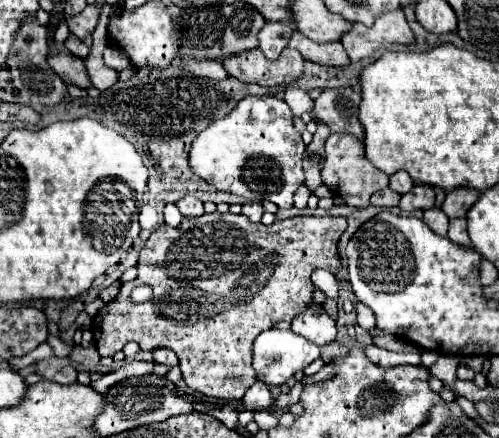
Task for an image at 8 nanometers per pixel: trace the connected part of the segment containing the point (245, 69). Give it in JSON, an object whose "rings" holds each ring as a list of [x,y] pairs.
{"rings":[[[286,47],[278,59],[270,61],[260,49],[248,49],[244,53],[230,55],[222,61],[228,75],[244,83],[258,83],[266,87],[276,87],[298,79],[304,71],[304,59],[296,49]]]}

